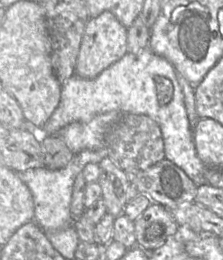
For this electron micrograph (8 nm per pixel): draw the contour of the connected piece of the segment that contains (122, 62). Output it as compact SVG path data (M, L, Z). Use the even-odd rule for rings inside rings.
M147 47L137 53L127 52L93 79L74 74L61 84L59 104L41 127L40 135L58 134L73 122L88 122L97 115L111 111L152 118L161 129L165 158L180 167L196 185L205 184L204 172L207 166L197 155L177 71L167 59Z

